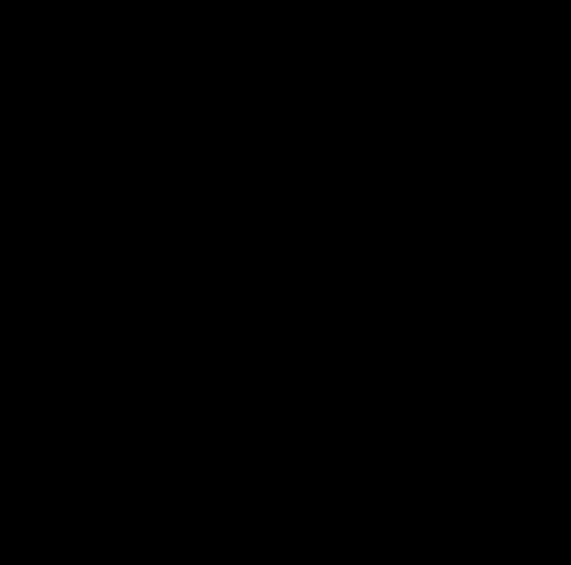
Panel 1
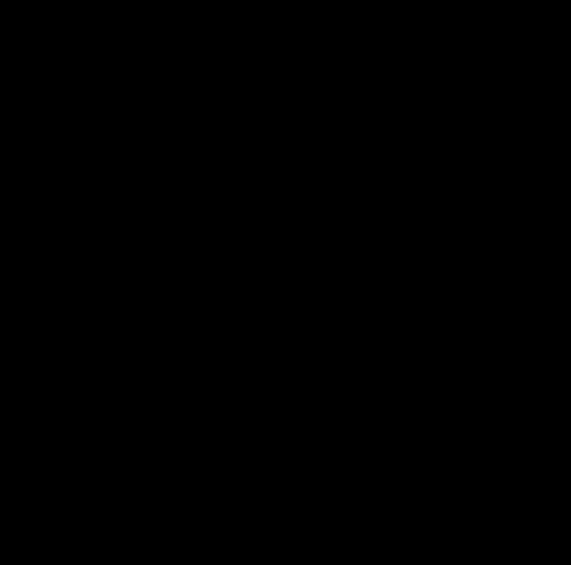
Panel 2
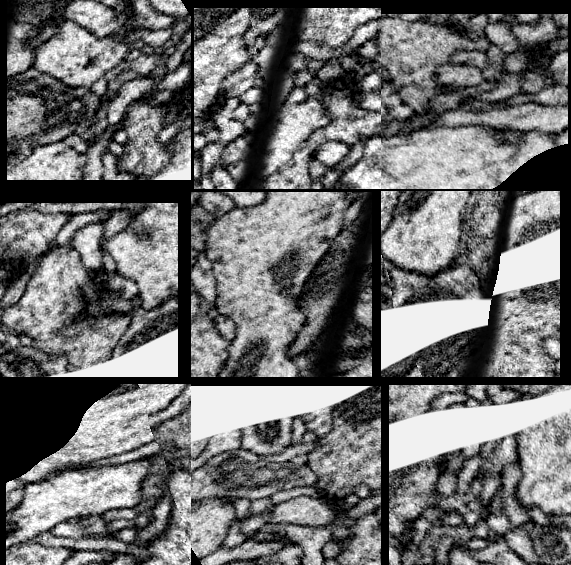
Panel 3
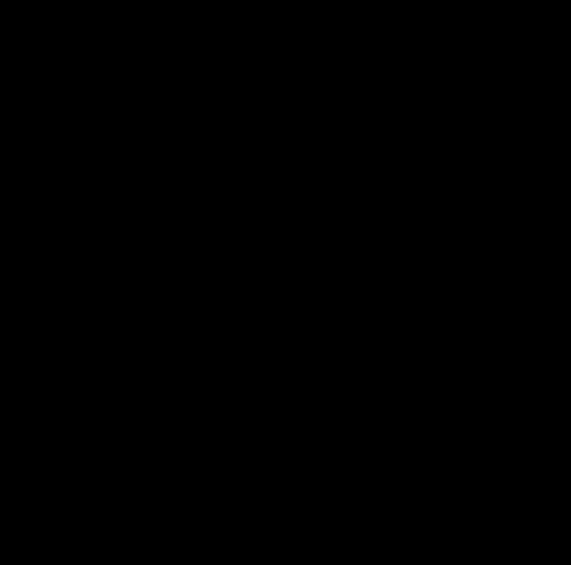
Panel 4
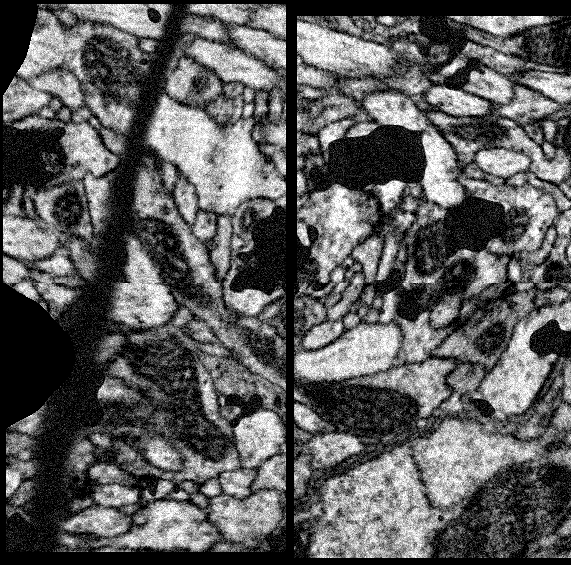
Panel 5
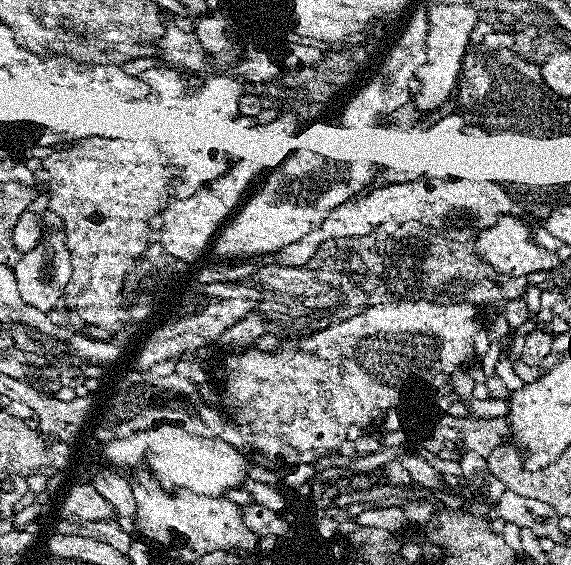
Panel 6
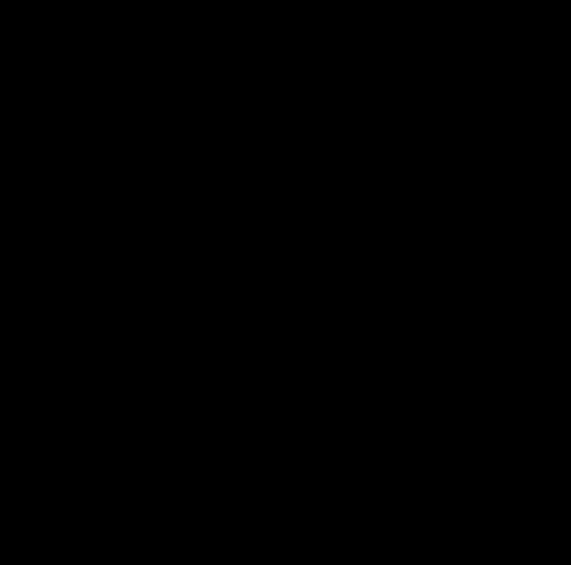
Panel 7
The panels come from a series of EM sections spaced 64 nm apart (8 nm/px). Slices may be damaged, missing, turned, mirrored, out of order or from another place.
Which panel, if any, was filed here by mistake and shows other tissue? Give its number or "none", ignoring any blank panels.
5

